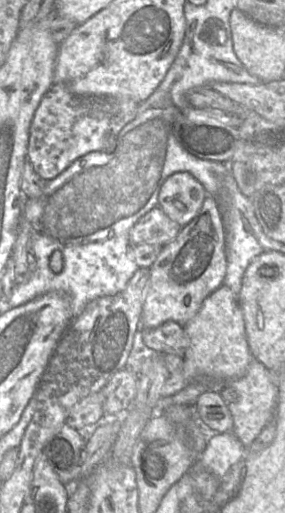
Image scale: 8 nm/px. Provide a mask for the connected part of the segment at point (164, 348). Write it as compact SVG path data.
M166 321L156 328L142 327L140 333L144 344L161 354L182 357L190 344L184 324L175 321Z

